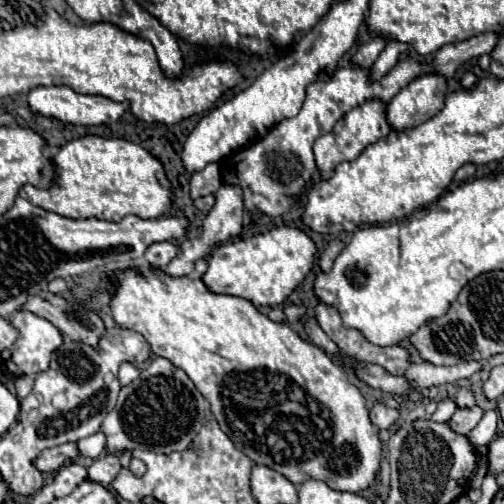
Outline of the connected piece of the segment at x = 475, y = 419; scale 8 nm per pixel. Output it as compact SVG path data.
M473 407L473 409L457 409L451 419L447 421L447 425L455 431L455 433L461 433L461 435L469 435L469 431L481 421L483 417L483 409L479 407Z

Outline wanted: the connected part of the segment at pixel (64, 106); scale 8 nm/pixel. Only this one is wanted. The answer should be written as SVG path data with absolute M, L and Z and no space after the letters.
M35 87L29 91L27 95L29 107L41 115L47 117L57 117L59 121L71 123L71 125L107 125L107 123L115 123L123 117L123 113L129 111L129 101L113 101L101 95L81 95L75 93L71 87Z

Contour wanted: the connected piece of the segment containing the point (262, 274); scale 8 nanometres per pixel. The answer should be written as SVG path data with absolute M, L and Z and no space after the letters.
M287 225L273 227L249 239L237 239L219 245L209 255L209 269L203 275L203 283L215 293L237 295L249 299L257 307L279 305L309 275L315 265L315 253L317 245L305 231Z

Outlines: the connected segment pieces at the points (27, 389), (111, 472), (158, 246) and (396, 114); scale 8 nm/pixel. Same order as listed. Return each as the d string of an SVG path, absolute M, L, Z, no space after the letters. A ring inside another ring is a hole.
M21 375L15 379L15 391L19 397L27 397L33 389L33 377L27 377L27 375Z
M105 453L105 455L97 457L93 461L93 465L87 469L89 479L97 481L105 487L111 485L111 481L117 477L119 471L121 471L121 465L119 465L119 457L115 453Z
M163 241L163 243L153 243L149 245L149 249L145 251L145 259L153 265L153 267L167 267L169 261L177 255L177 245Z
M421 75L395 95L387 109L387 123L393 131L413 129L443 109L447 79L441 75Z

